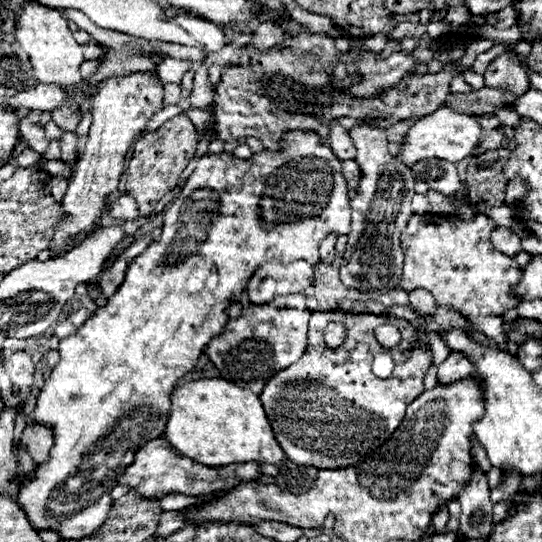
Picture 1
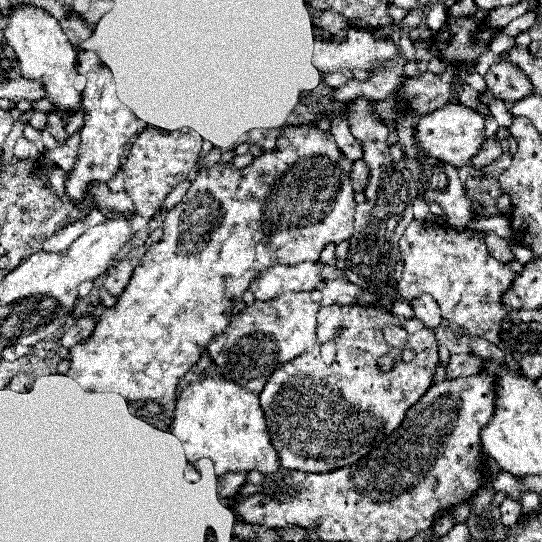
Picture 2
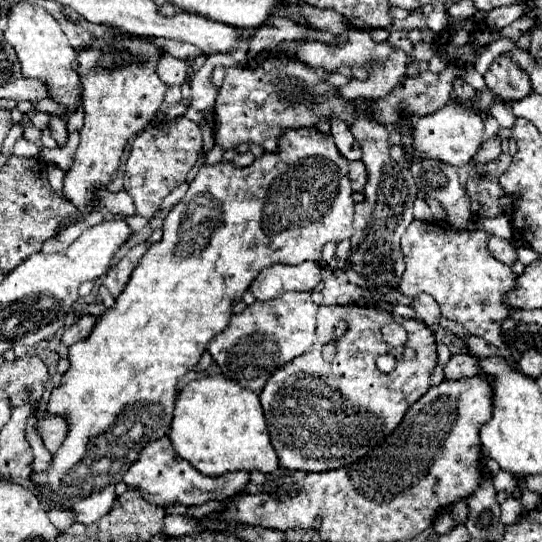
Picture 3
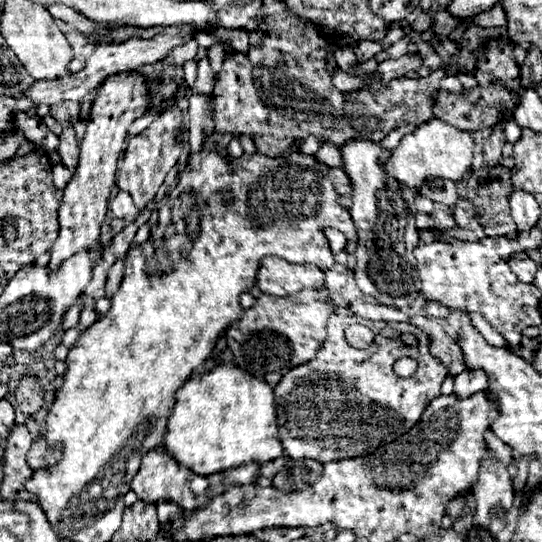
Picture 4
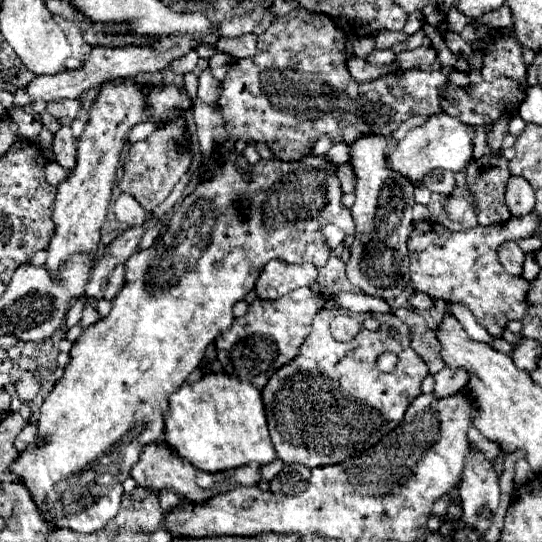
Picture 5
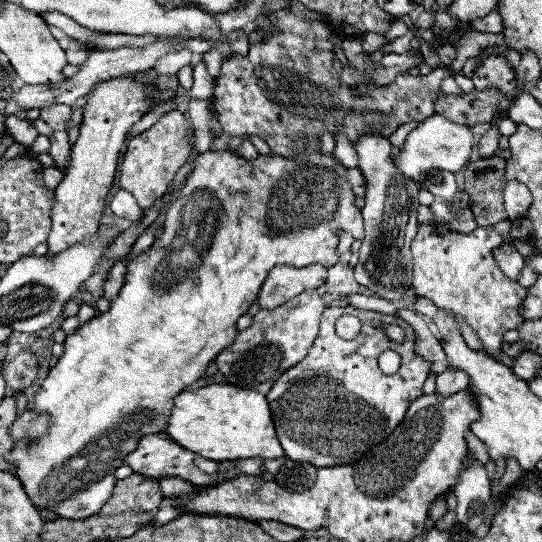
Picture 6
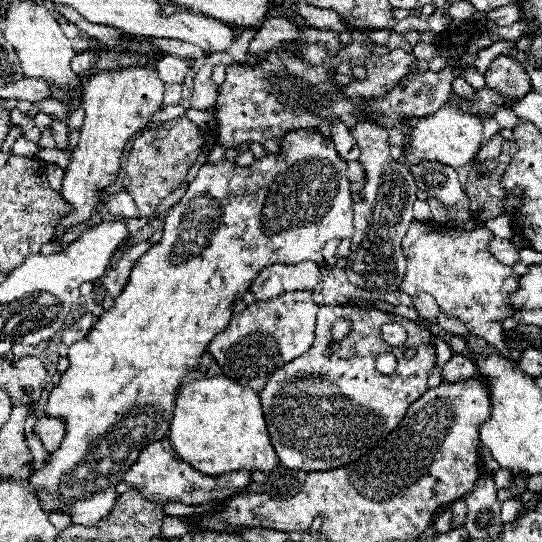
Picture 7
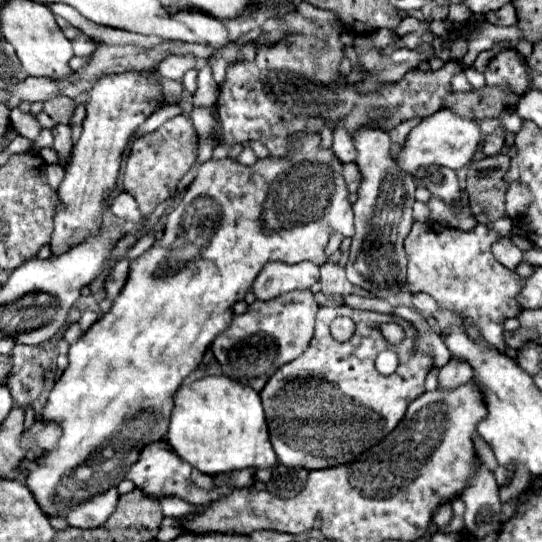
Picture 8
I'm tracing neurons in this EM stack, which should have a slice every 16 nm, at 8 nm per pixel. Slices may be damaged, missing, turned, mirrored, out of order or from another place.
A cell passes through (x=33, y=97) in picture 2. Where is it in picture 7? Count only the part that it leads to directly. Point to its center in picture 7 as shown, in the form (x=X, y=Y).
(x=31, y=90)

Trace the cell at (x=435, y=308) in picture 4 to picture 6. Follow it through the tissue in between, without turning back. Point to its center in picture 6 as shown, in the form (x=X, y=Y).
(x=423, y=306)

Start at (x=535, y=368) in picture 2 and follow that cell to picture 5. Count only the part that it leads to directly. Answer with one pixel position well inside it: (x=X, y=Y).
(x=525, y=355)

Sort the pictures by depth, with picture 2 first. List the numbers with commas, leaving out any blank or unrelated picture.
2, 3, 7, 1, 8, 6, 4, 5

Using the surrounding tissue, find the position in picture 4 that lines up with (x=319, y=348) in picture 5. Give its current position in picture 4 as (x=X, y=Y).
(x=335, y=353)

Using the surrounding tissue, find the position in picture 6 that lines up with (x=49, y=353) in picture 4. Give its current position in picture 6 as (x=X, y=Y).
(x=49, y=335)

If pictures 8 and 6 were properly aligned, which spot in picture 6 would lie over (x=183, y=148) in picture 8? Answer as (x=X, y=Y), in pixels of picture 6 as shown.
(x=180, y=141)

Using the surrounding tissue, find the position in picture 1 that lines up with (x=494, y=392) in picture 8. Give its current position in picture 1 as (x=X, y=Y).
(x=491, y=388)

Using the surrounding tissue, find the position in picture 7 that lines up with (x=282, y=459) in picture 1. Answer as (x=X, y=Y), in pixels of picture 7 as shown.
(x=274, y=464)

